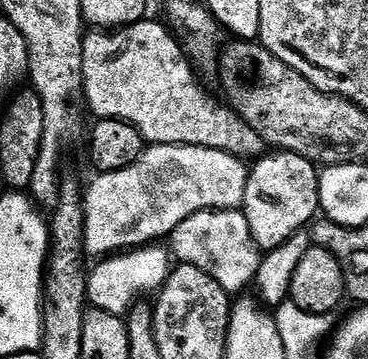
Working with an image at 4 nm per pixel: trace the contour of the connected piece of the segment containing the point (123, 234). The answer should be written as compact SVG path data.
M148 145L136 162L130 163L124 169L114 170L112 173L96 175L83 190L84 194L84 247L83 252L93 259L104 259L109 255L119 254L121 251L131 250L133 247L147 246L149 243L159 242L159 237L167 238L182 223L182 219L190 219L190 215L200 213L204 209L240 209L246 195L249 166L235 153L227 153L221 149L198 147L197 145Z

